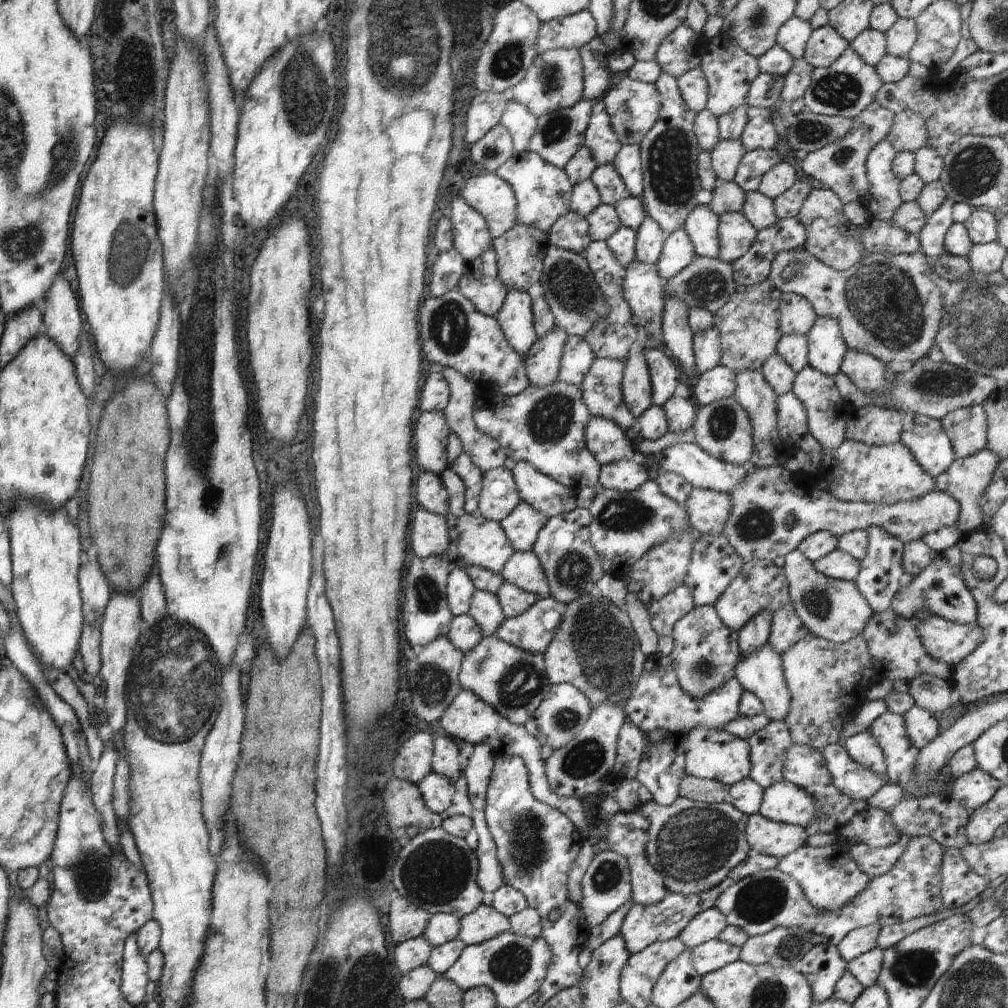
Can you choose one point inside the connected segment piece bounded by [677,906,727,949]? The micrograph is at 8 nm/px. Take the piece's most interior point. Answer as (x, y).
(705, 926)

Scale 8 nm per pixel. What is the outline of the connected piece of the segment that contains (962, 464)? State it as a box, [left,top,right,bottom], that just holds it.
[934,449,1000,536]

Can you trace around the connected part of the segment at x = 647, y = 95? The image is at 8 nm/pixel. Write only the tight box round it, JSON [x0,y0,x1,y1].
[601,77,660,145]

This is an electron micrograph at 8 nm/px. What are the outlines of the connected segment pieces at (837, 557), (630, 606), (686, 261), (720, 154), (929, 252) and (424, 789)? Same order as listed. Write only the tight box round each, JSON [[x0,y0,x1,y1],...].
[[813,548,861,581],[626,592,658,658],[657,228,698,280],[711,139,746,181],[917,198,954,261],[417,771,456,814]]

